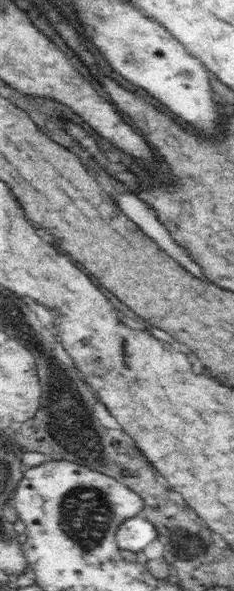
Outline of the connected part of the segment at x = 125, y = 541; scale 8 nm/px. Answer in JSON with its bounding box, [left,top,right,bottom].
[117,517,157,553]

